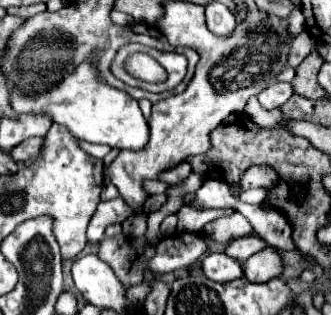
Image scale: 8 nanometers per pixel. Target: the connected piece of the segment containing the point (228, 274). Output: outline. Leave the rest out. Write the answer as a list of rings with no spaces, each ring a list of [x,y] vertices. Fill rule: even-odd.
[[[210,253],[208,257],[202,259],[202,271],[208,279],[212,281],[234,281],[244,275],[242,263],[236,259],[230,259],[224,253]]]

